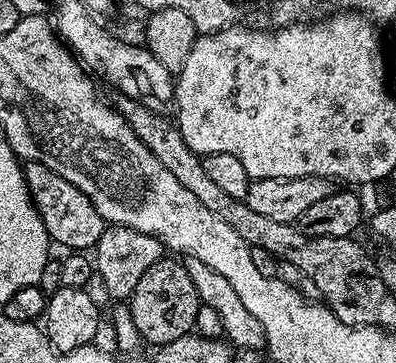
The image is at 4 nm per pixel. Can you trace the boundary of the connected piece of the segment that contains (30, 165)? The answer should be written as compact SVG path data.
M28 161L23 165L23 174L31 202L37 207L41 219L45 223L45 231L52 242L64 245L67 251L91 251L101 239L105 222L97 215L97 207L69 179L61 179L57 171L45 167L36 161Z

